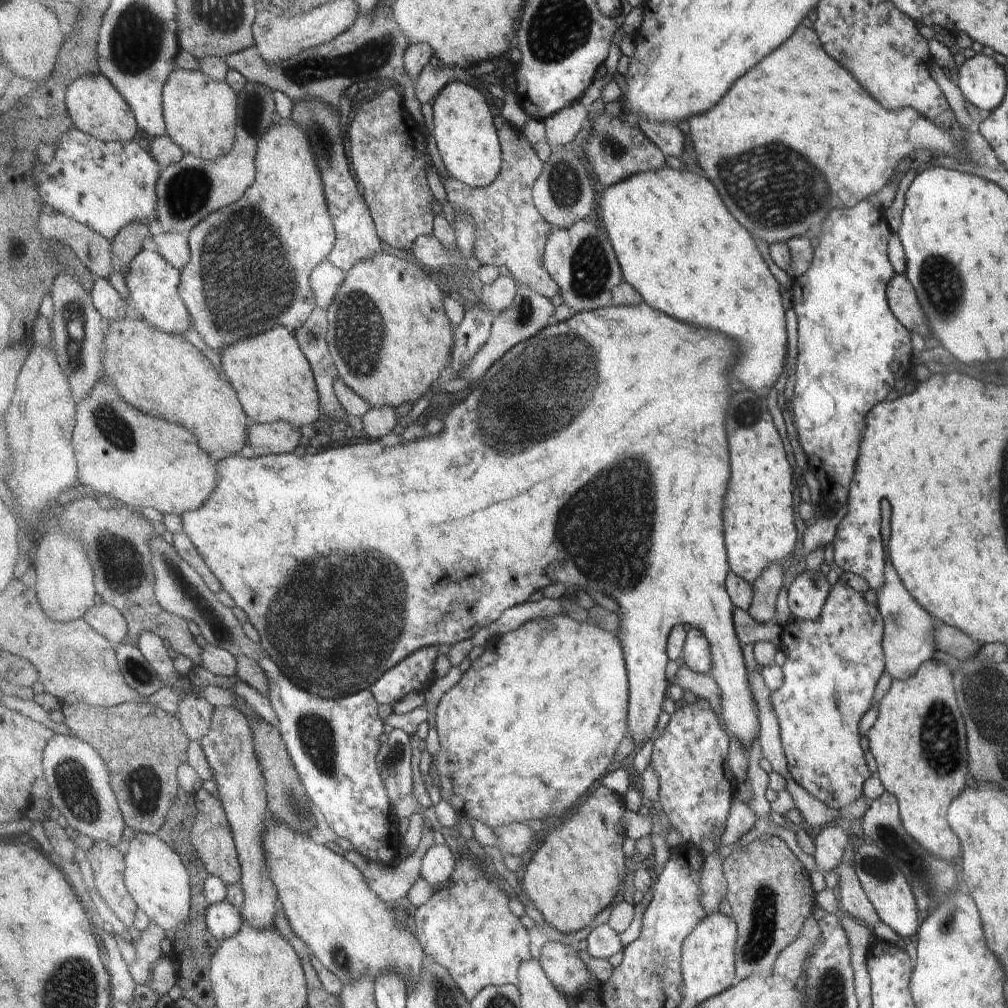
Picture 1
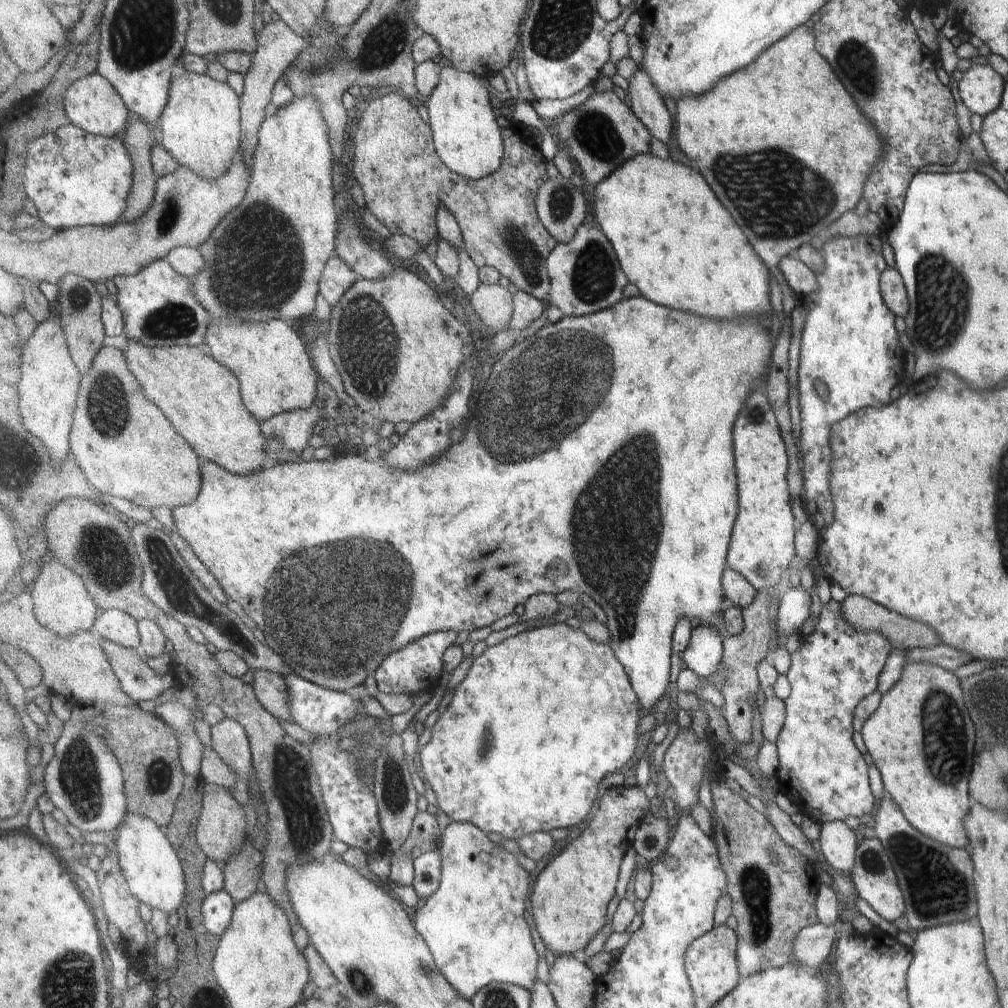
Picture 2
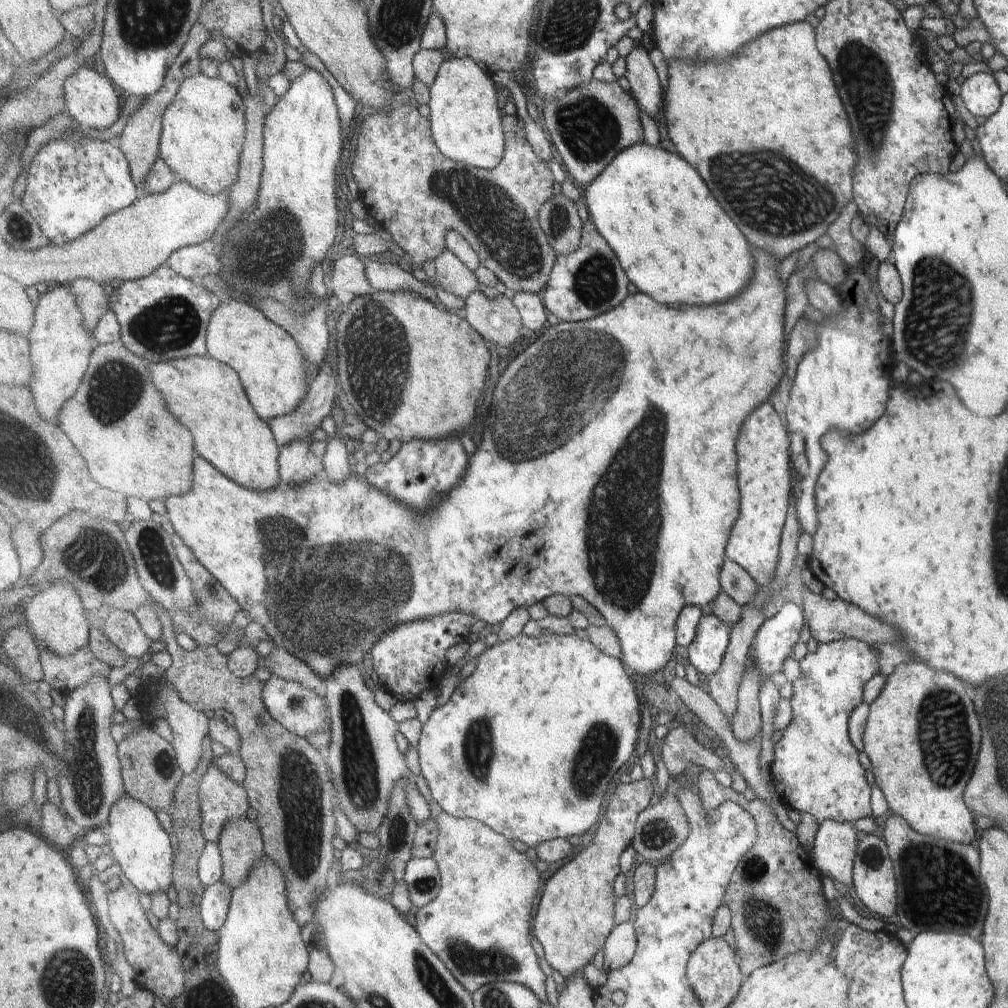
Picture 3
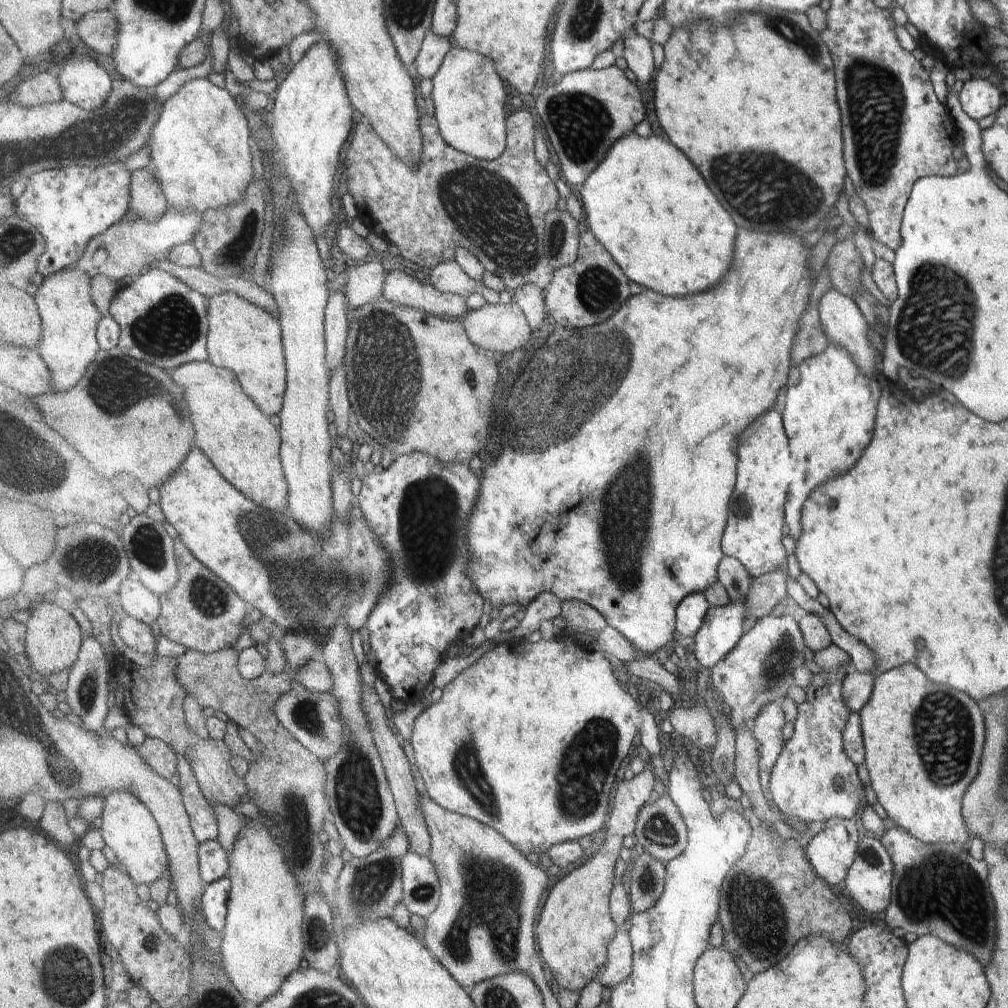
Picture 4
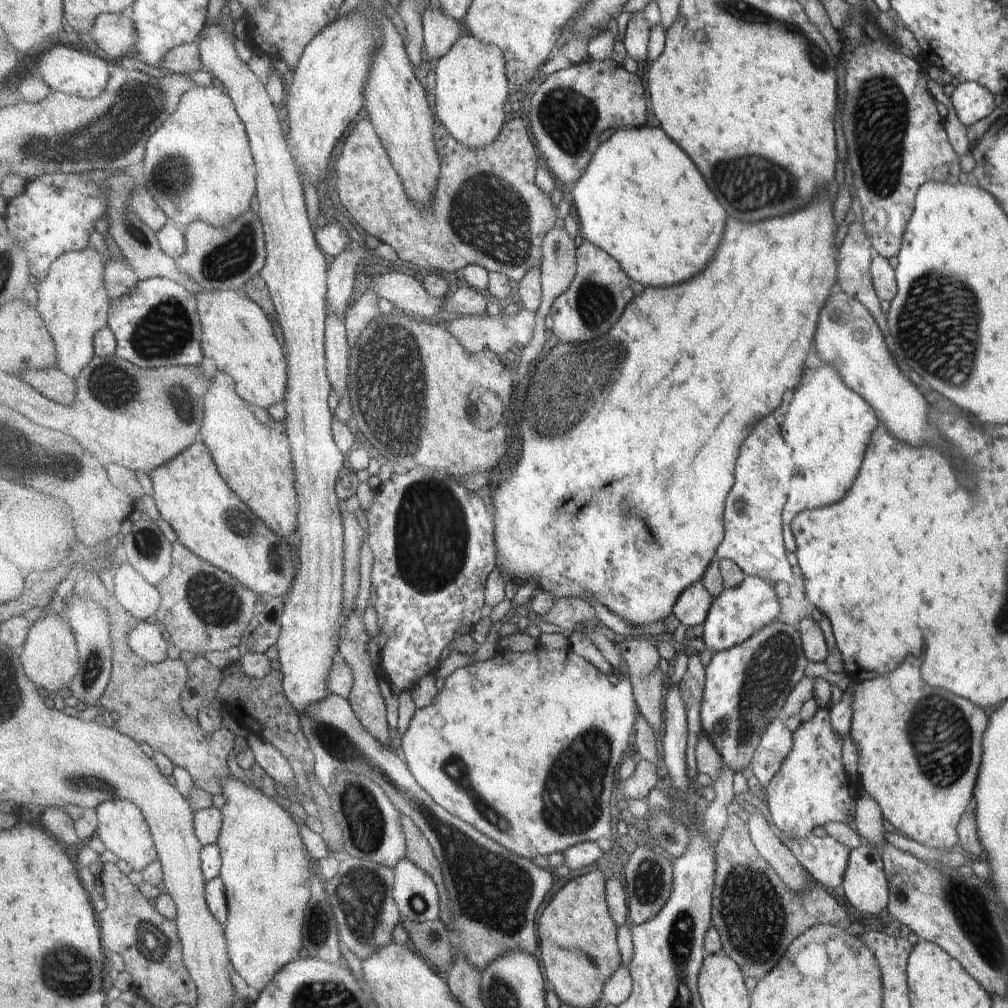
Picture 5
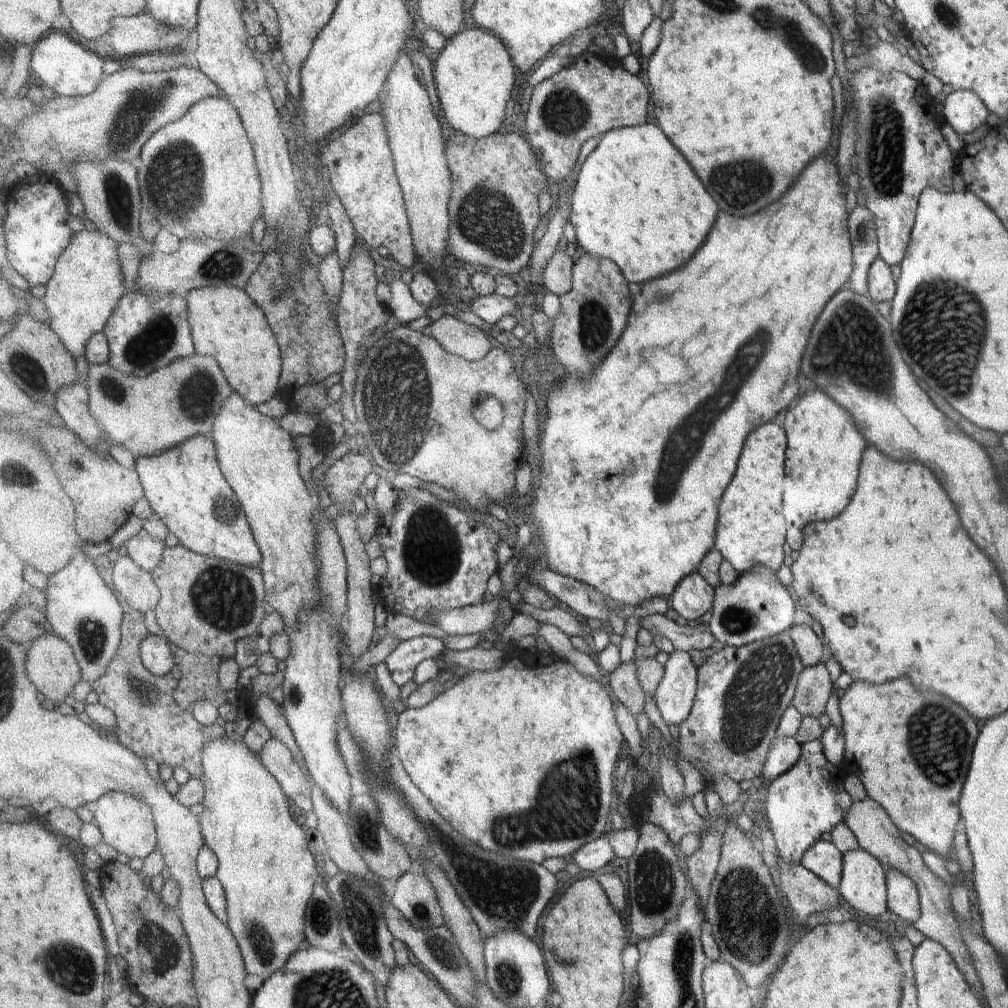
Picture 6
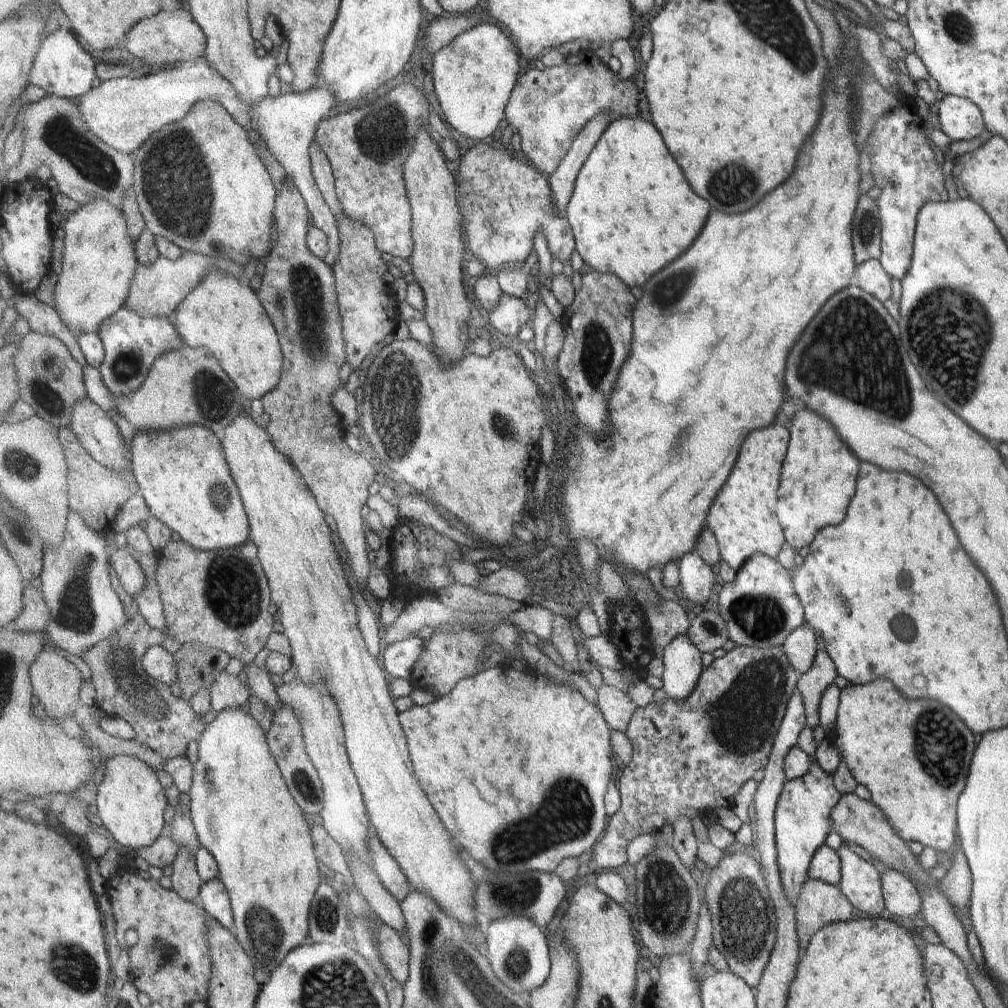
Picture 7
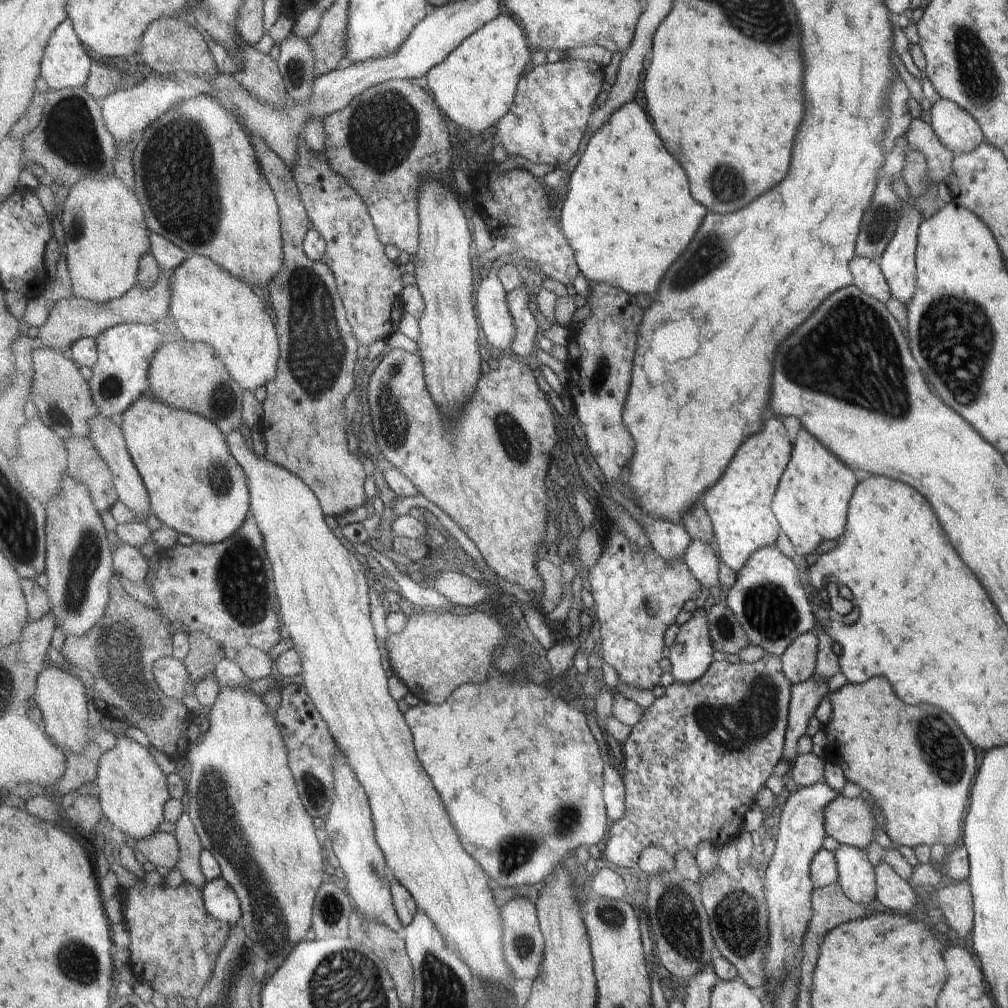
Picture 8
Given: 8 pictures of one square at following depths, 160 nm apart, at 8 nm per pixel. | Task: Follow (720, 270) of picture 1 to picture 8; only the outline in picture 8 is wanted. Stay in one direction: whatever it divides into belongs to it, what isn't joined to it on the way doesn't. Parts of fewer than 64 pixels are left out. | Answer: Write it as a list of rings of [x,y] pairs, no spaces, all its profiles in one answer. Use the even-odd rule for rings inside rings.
[[[626,102],[620,106],[610,117],[609,120],[592,135],[590,138],[582,157],[580,158],[577,166],[571,174],[568,182],[569,194],[567,200],[564,202],[561,217],[559,221],[567,240],[569,241],[570,248],[575,253],[576,261],[580,272],[588,280],[595,283],[605,283],[614,285],[617,288],[623,289],[625,292],[632,295],[648,294],[655,295],[659,290],[661,280],[665,278],[667,270],[679,260],[679,256],[687,250],[687,246],[694,242],[695,235],[702,227],[702,222],[705,220],[708,210],[699,204],[693,196],[691,196],[691,188],[689,188],[689,178],[685,174],[685,170],[679,166],[679,162],[667,152],[663,140],[659,138],[659,133],[656,128],[653,128],[647,112],[637,104],[637,102]]]

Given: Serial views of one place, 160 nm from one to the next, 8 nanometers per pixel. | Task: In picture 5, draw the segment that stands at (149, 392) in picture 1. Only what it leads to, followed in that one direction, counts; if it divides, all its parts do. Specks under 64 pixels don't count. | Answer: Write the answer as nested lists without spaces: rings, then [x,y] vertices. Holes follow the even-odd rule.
[[[217,370],[212,375],[215,388],[204,402],[207,420],[201,434],[211,448],[220,475],[275,536],[292,549],[299,548],[300,500],[285,422],[273,420],[268,410],[243,400],[236,391],[235,380],[226,372]]]

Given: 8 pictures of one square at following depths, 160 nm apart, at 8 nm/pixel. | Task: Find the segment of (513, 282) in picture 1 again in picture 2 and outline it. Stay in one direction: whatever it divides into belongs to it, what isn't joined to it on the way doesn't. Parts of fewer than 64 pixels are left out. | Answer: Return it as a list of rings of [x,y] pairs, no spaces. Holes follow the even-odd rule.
[[[483,284],[466,297],[480,322],[497,332],[510,328],[514,315],[514,295],[499,284]]]

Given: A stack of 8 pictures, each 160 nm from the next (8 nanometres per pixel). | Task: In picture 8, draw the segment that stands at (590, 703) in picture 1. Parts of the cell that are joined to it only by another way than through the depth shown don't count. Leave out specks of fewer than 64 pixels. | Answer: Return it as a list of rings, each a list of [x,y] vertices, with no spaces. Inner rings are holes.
[[[500,672],[496,677],[485,678],[483,681],[464,684],[454,692],[445,704],[435,706],[433,703],[419,701],[414,707],[404,714],[406,721],[414,734],[414,743],[417,748],[419,758],[423,760],[423,768],[427,768],[429,776],[433,778],[435,786],[439,788],[439,794],[443,796],[443,802],[447,804],[447,810],[451,812],[451,820],[455,820],[455,828],[459,828],[459,836],[463,836],[463,844],[467,844],[467,852],[491,872],[491,878],[504,889],[517,889],[535,887],[545,880],[545,877],[561,862],[565,856],[572,856],[571,850],[579,848],[581,844],[593,846],[599,844],[607,834],[610,827],[610,816],[606,807],[603,783],[603,758],[599,752],[599,744],[587,724],[587,718],[581,710],[571,708],[565,700],[557,698],[549,690],[545,690],[543,685],[533,681],[521,682],[515,680],[513,674],[503,674]]]

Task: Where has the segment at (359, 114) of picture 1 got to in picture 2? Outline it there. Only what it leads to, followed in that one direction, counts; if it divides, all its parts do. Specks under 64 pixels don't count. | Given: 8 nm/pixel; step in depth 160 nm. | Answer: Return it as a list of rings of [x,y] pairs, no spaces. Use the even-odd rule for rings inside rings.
[[[389,93],[380,99],[373,99],[363,106],[363,114],[355,126],[355,178],[362,186],[367,210],[377,216],[379,224],[385,226],[390,234],[410,236],[423,249],[435,238],[439,242],[438,212],[444,205],[455,215],[462,228],[465,249],[479,268],[496,268],[519,290],[548,303],[552,284],[547,259],[559,242],[543,226],[538,215],[538,194],[543,184],[550,179],[547,161],[538,149],[535,136],[529,134],[528,129],[505,114],[497,119],[504,138],[504,162],[493,174],[473,180],[453,172],[442,161],[435,148],[431,125],[423,122],[405,95]]]

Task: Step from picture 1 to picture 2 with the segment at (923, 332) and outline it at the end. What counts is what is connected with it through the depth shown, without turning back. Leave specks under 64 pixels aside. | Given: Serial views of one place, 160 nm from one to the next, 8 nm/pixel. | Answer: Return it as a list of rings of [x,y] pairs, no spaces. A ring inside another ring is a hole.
[[[888,267],[879,275],[879,290],[883,304],[894,316],[905,316],[908,308],[906,292],[899,276],[893,268]]]

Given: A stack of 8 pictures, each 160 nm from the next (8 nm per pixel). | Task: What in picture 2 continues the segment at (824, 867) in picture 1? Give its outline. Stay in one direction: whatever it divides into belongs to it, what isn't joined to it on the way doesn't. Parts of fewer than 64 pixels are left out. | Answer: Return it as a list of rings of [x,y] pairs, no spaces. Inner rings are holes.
[[[843,821],[824,822],[818,841],[825,864],[840,875],[849,875],[857,846],[853,831]]]

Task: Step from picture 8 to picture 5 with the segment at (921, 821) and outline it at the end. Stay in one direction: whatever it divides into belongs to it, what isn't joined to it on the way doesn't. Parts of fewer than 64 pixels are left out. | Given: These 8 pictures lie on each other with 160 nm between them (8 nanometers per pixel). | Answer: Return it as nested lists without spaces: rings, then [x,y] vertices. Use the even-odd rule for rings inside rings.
[[[915,651],[905,655],[903,662],[893,671],[880,677],[872,677],[852,686],[852,695],[848,707],[851,709],[850,729],[848,732],[851,742],[857,751],[857,772],[861,786],[867,794],[877,803],[880,808],[882,818],[886,818],[895,829],[903,832],[906,837],[927,846],[927,848],[936,848],[941,854],[957,849],[958,836],[956,831],[957,823],[960,816],[967,810],[967,802],[971,800],[971,792],[973,792],[973,784],[975,784],[975,772],[979,766],[979,740],[983,734],[983,728],[987,724],[987,718],[983,714],[981,708],[977,708],[975,704],[971,704],[969,700],[963,700],[959,696],[953,696],[949,692],[945,692],[942,688],[932,687],[923,682],[919,672],[919,664],[921,660],[915,658]]]

